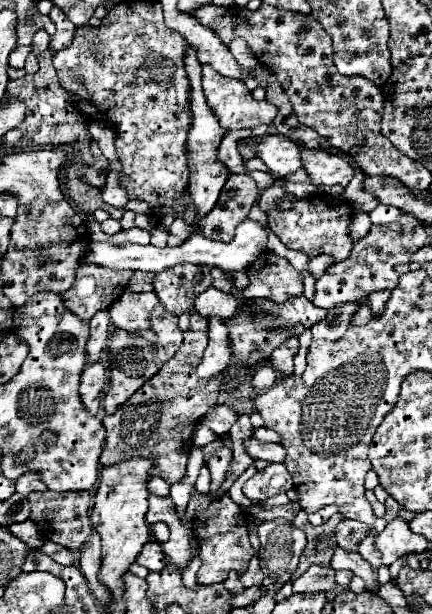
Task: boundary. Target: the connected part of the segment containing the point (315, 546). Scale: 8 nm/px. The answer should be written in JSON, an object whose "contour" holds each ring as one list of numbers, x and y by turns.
{"contour":[[299,510,297,512,293,524,305,532,307,546,305,546,305,550,301,554,299,566,293,572,291,581,295,580,299,574,303,574,303,570,307,570,307,566,311,566,311,564,325,564,327,566,331,562,331,558,335,554,335,548,337,548,335,528,343,518,342,514,336,513,327,522,323,522,319,526,313,526,309,522,305,510]]}

